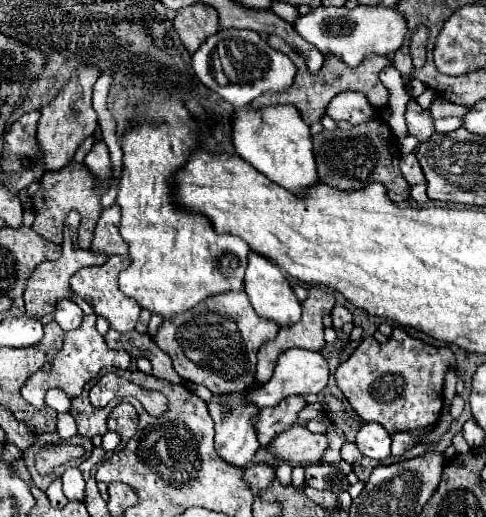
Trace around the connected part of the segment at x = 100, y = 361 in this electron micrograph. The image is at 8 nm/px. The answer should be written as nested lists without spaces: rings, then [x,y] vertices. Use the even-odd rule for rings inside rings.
[[[90,314],[90,316],[84,316],[82,320],[82,328],[74,330],[74,332],[66,332],[66,338],[64,338],[64,346],[62,350],[52,358],[52,368],[50,370],[38,370],[34,372],[34,376],[30,376],[20,392],[22,392],[22,398],[32,404],[34,408],[42,408],[44,406],[44,396],[50,388],[60,388],[66,392],[68,398],[76,398],[80,396],[84,384],[88,384],[88,380],[96,378],[96,374],[100,372],[100,368],[104,366],[114,366],[114,368],[128,368],[130,364],[130,354],[128,352],[122,352],[122,350],[112,350],[106,346],[104,342],[104,336],[98,334],[96,330],[96,314]]]

